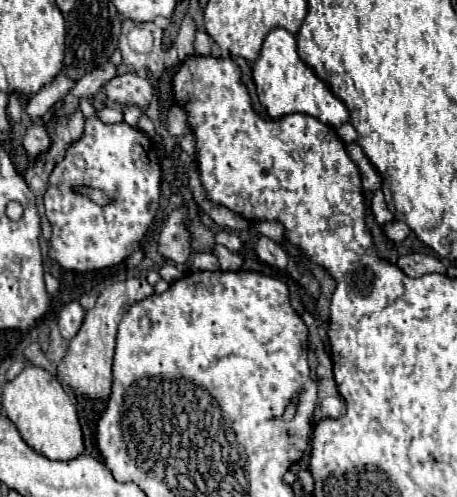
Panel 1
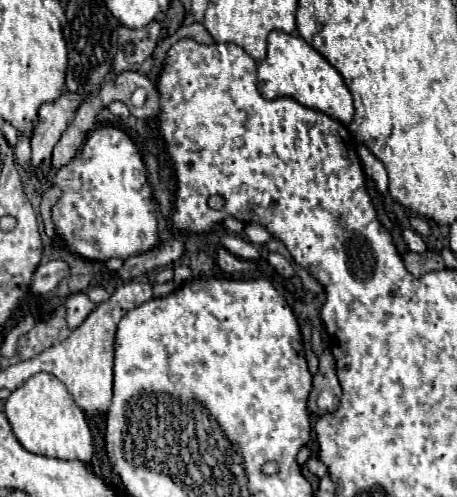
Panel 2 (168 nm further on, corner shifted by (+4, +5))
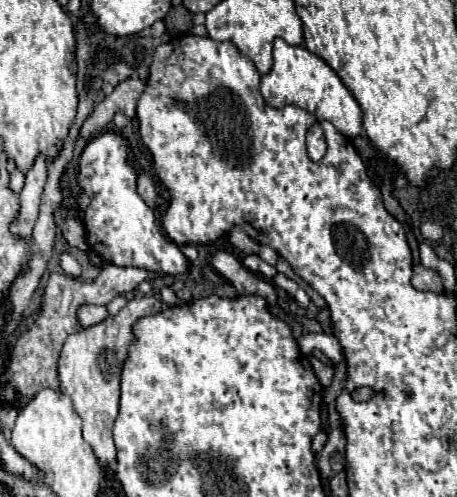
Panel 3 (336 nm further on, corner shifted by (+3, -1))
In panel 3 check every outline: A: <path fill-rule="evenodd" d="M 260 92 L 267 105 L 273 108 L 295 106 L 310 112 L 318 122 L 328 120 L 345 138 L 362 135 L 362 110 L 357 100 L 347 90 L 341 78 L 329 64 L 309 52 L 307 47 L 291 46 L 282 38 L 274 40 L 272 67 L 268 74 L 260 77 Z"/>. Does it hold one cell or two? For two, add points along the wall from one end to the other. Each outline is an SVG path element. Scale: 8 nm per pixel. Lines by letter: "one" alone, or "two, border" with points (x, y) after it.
A: one

